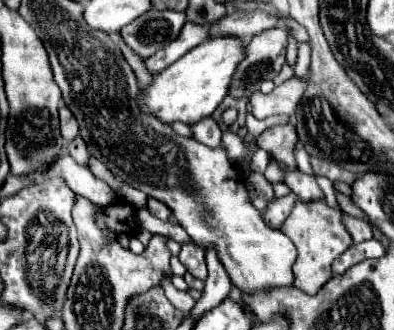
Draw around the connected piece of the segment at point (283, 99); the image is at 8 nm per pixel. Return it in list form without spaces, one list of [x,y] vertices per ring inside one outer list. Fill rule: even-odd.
[[[291,78],[283,82],[281,86],[273,88],[271,94],[255,92],[251,96],[251,114],[259,120],[273,116],[273,114],[295,114],[295,106],[299,104],[299,98],[303,96],[305,82],[299,78]]]

